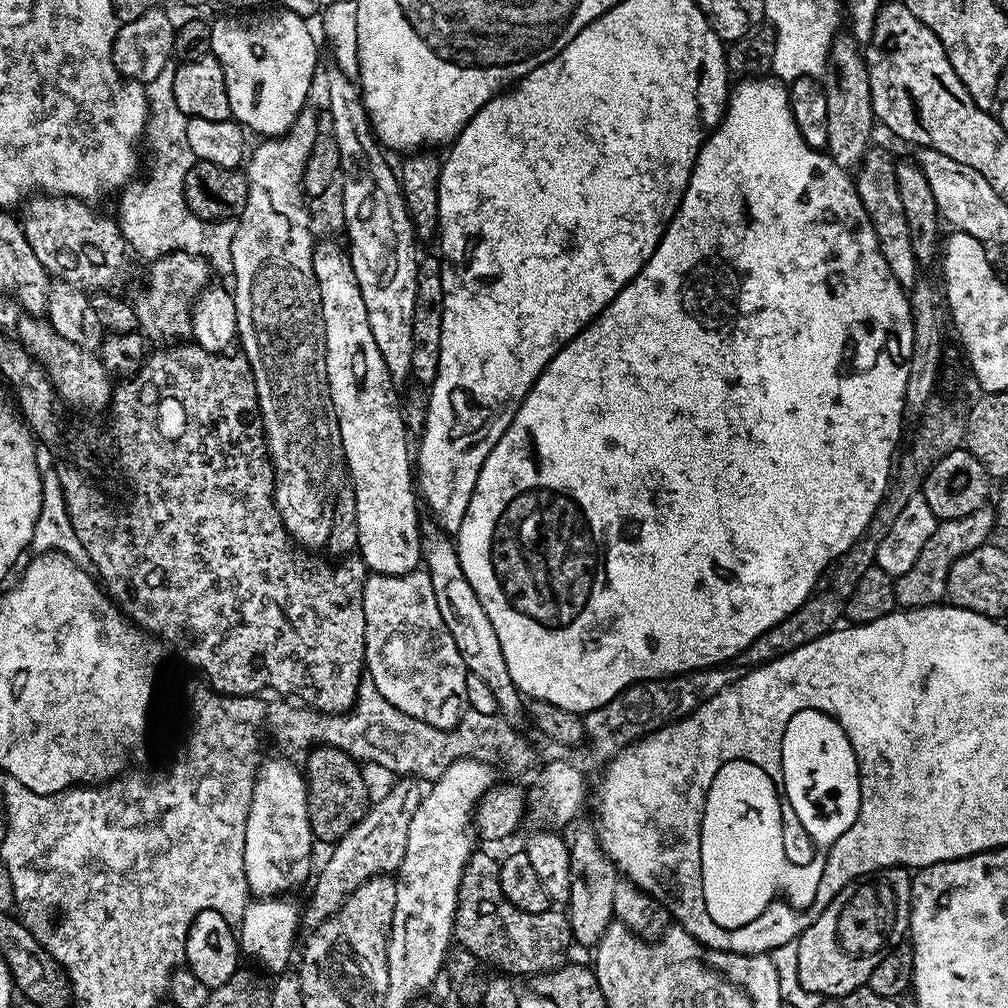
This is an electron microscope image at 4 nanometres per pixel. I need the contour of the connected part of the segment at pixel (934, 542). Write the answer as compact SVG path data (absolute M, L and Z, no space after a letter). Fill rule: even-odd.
M985 506L974 510L974 514L966 514L966 518L941 520L936 525L934 534L922 546L922 554L918 554L914 566L906 570L906 574L895 577L894 594L896 603L901 609L928 608L932 604L939 604L947 597L946 578L950 574L950 566L958 562L970 550L978 550L978 546L989 543L991 532L996 528L996 509Z

